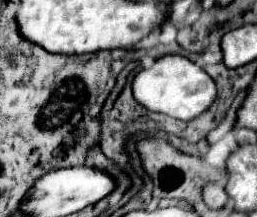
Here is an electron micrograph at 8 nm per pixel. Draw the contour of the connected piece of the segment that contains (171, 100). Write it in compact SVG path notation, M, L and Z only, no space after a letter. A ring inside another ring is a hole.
M163 56L155 60L151 68L143 68L133 80L135 100L151 112L173 116L175 120L193 120L209 108L217 98L217 86L213 78L197 64L183 56Z

